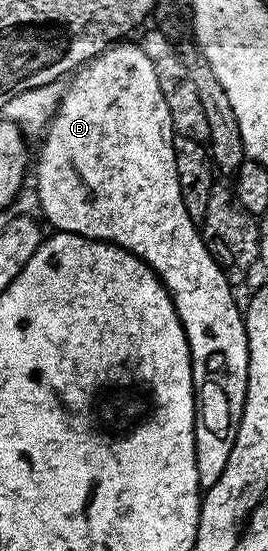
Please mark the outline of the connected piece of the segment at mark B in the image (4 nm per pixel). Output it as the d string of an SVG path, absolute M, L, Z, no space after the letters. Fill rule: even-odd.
M116 43L109 49L103 50L93 61L88 61L70 78L67 90L59 101L59 107L51 116L51 122L42 134L43 146L39 149L39 162L34 162L33 188L39 193L39 208L42 215L47 216L47 221L52 230L61 233L76 233L94 241L107 241L111 245L119 245L128 249L133 255L142 257L143 262L150 267L162 280L163 286L171 294L171 301L175 304L177 315L183 324L183 330L189 343L191 356L191 378L195 388L195 462L197 463L197 479L200 490L207 490L221 479L221 471L225 471L225 463L229 463L229 451L233 451L237 431L241 423L241 415L245 407L245 391L247 390L247 372L249 371L249 347L247 346L247 326L241 305L235 302L233 286L221 271L221 267L209 255L203 242L200 226L185 211L185 203L181 199L181 187L177 187L177 163L173 155L173 139L177 135L171 127L169 107L165 103L165 95L161 95L161 86L157 84L157 71L155 70L155 57L147 54L139 45L131 43Z

